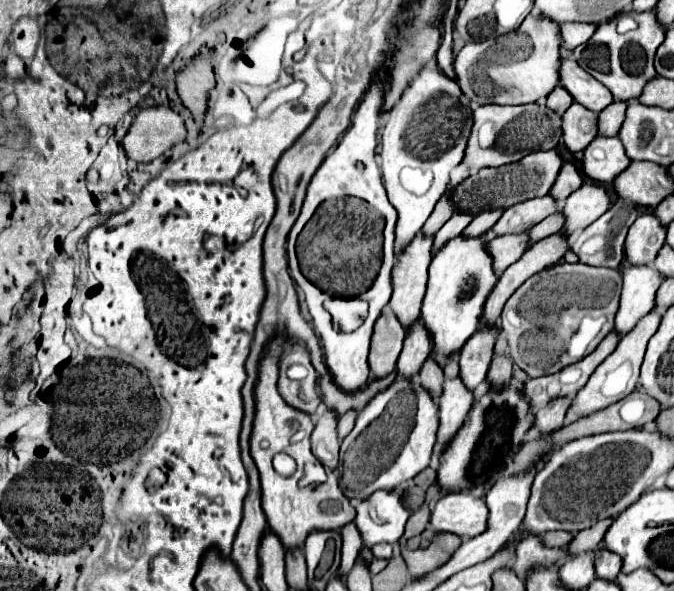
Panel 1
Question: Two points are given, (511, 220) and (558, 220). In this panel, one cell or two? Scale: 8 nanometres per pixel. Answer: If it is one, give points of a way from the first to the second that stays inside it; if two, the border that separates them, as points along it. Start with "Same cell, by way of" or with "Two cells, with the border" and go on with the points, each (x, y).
Two cells, with the border (528, 232), (534, 225), (543, 221), (546, 217), (561, 212)

